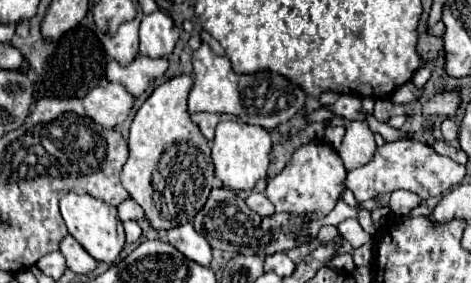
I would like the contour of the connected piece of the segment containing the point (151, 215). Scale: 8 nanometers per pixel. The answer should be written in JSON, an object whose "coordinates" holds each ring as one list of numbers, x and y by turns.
{"coordinates":[[190,75,174,77,156,87,138,109,130,127,130,157,122,167,120,179,128,195,142,207,150,227,156,231,168,231,184,225,186,217,192,221,204,207,214,181,210,145,202,133,198,133,198,127,190,121,186,109,190,87]]}

